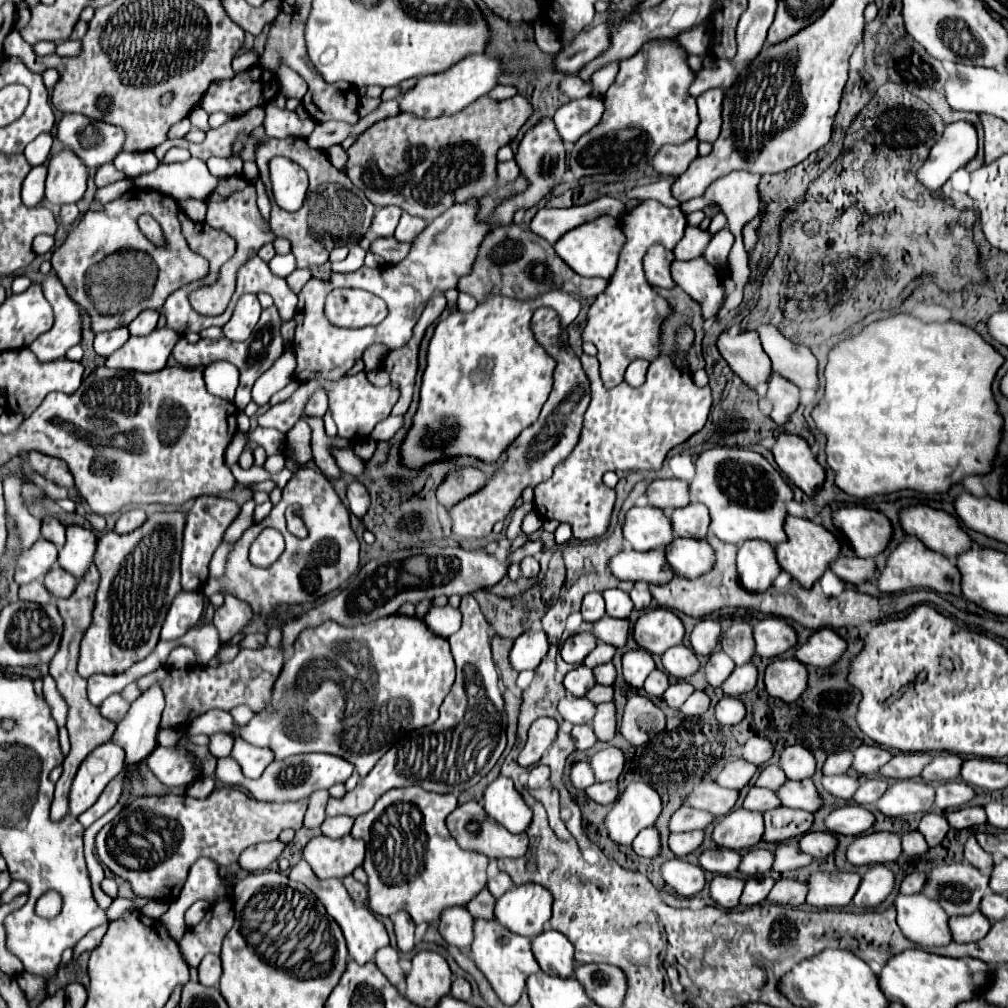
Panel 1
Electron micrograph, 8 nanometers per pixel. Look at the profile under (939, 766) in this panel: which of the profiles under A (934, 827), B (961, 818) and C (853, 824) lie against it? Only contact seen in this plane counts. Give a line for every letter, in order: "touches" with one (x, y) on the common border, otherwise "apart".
A: apart
B: apart
C: apart

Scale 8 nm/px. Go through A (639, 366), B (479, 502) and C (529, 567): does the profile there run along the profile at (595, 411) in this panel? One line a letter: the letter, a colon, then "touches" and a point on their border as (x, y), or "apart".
A: touches (644, 380)
B: touches (581, 425)
C: apart

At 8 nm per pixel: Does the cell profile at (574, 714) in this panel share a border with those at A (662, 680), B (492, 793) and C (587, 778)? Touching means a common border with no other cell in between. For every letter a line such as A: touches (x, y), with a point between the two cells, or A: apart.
A: apart
B: apart
C: apart

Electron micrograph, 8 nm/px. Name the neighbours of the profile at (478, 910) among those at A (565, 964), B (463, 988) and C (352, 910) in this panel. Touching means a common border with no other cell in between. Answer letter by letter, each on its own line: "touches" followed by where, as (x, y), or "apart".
A: apart
B: apart
C: apart

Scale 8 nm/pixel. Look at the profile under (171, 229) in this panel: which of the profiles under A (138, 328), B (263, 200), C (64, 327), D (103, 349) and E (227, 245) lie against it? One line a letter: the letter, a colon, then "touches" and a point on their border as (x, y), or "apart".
A: touches (142, 311)
B: apart
C: touches (68, 294)
D: touches (112, 329)
E: touches (195, 252)

